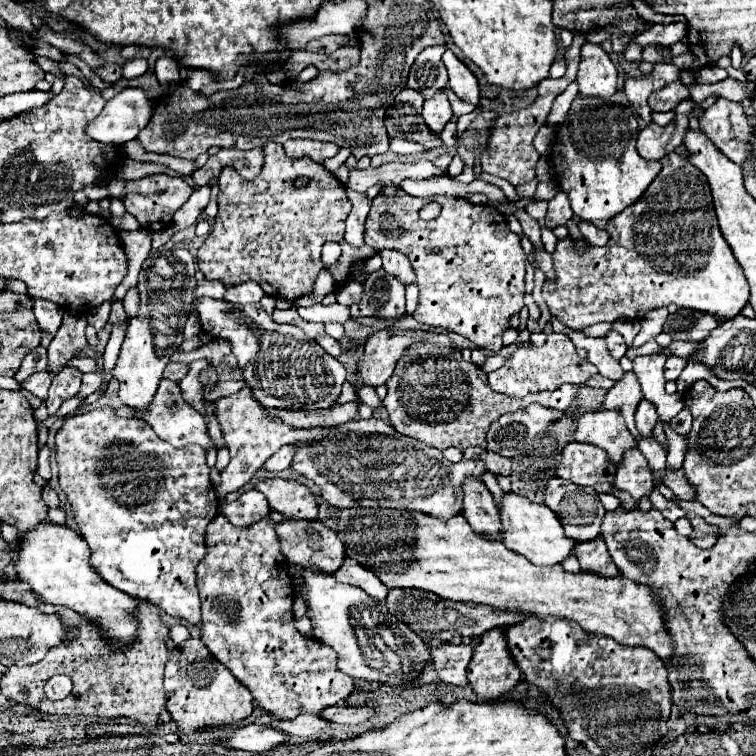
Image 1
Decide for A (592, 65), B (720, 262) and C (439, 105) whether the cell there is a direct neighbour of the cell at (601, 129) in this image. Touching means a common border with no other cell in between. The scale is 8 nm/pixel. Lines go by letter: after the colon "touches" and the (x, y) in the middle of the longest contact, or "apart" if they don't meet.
A: touches (594, 96)
B: touches (639, 198)
C: apart

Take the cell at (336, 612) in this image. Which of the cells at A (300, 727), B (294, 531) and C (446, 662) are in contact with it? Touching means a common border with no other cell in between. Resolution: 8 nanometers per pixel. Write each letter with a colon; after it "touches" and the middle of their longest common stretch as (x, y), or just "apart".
A: apart
B: touches (318, 571)
C: apart

